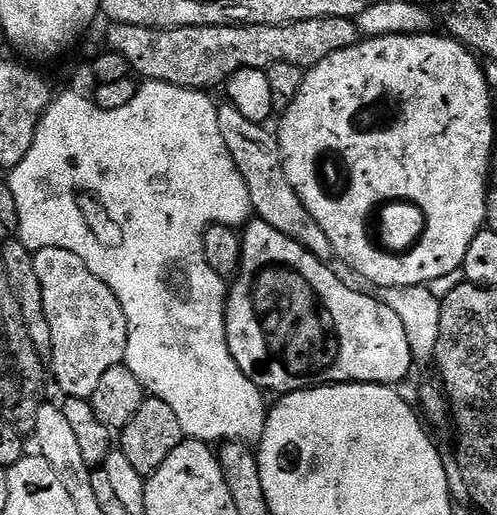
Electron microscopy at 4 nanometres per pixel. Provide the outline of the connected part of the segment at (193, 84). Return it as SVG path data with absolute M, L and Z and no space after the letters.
M324 17L323 19L307 19L303 23L291 23L290 25L220 25L219 27L183 27L182 29L148 29L147 27L127 27L126 25L113 25L110 28L108 48L112 52L123 55L123 59L127 59L130 70L138 78L145 81L162 81L163 83L171 83L175 87L183 87L184 89L200 89L202 91L213 91L213 88L224 86L231 75L235 75L235 71L240 69L270 69L275 63L291 63L295 67L303 70L310 70L319 63L323 63L323 59L327 59L331 55L335 55L335 51L347 51L347 47L356 45L359 40L357 32L356 20L352 17Z

